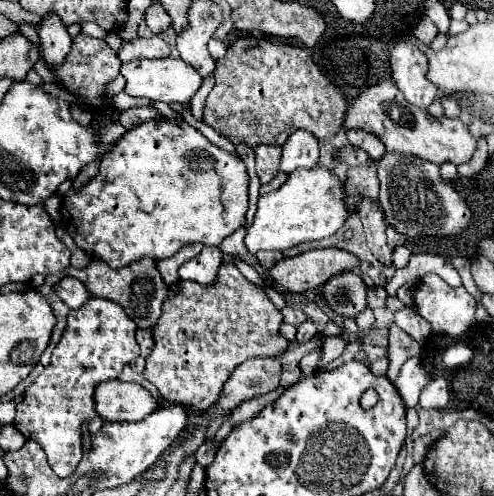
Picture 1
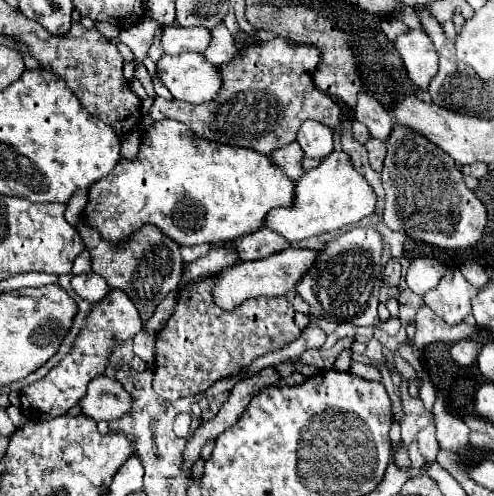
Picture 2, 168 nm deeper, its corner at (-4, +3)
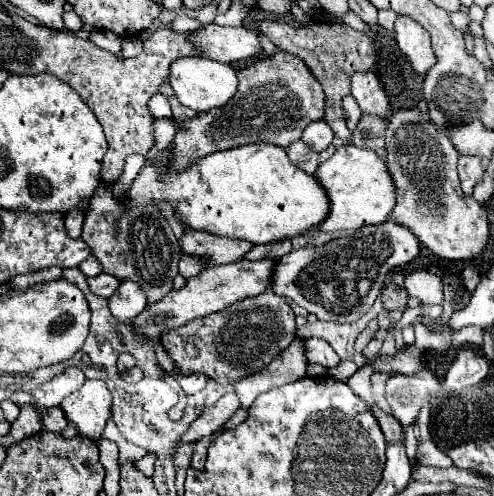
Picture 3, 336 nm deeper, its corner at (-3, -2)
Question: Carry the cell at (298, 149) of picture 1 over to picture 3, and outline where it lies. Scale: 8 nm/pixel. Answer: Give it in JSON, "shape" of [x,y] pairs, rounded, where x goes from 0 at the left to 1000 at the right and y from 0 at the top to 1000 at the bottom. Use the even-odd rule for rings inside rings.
{"shape":[[[656,242],[632,246],[632,250],[615,262],[615,270],[611,270],[611,282],[615,282],[628,298],[636,298],[640,306],[660,302],[664,290],[672,286],[672,278],[676,278],[676,266],[672,266],[672,258],[668,258]]]}

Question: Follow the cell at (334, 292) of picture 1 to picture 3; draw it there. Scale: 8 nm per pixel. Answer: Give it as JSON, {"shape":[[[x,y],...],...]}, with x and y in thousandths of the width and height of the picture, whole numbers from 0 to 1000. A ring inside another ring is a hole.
{"shape":[[[785,444],[765,456],[729,460],[717,476],[692,476],[652,496],[583,508],[555,528],[547,585],[563,597],[587,601],[648,645],[721,649],[753,621],[789,544],[818,540],[846,512],[846,480],[822,456]]]}

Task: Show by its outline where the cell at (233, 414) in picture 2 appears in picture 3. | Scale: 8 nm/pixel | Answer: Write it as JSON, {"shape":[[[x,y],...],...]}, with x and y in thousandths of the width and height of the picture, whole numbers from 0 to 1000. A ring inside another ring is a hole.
{"shape":[[[599,677],[599,685],[563,718],[555,722],[543,742],[498,758],[474,774],[474,786],[490,810],[490,819],[506,823],[522,794],[587,774],[595,766],[611,766],[619,758],[619,714],[615,714],[615,681]]]}

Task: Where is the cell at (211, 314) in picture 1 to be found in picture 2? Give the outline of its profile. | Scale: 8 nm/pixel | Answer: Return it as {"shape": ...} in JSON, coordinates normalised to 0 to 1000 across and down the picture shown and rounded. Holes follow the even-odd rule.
{"shape":[[[423,554],[370,575],[358,587],[350,635],[318,675],[310,784],[338,808],[411,792],[431,772],[488,752],[520,720],[561,708],[609,675],[593,651],[597,623],[577,599],[516,599],[476,627],[451,627],[431,607],[435,563],[439,554]]]}

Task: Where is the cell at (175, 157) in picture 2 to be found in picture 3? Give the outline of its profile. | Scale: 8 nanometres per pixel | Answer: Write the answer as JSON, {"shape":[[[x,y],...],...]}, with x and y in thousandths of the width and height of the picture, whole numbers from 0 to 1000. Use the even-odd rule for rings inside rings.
{"shape":[[[547,286],[433,306],[372,347],[336,335],[332,355],[316,331],[296,327],[251,395],[251,411],[287,415],[316,411],[320,403],[340,403],[352,415],[368,456],[506,484],[510,492],[547,492],[555,484],[623,472],[632,460],[644,460],[644,452],[660,444],[660,427],[668,427],[660,379],[648,379],[644,359],[611,347],[587,327],[575,298]]]}

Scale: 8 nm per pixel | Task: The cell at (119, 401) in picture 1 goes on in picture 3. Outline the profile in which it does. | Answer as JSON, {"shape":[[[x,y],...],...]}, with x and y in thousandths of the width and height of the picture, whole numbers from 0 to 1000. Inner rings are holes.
{"shape":[[[174,766],[170,778],[126,806],[134,847],[158,863],[166,879],[202,887],[215,847],[223,843],[227,794],[206,766]]]}

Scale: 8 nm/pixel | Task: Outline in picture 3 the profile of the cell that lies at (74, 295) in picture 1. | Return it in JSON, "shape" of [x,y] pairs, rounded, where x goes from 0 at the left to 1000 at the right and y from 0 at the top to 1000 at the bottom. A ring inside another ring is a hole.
{"shape":[[[202,548],[202,552],[190,556],[190,560],[178,560],[182,585],[186,585],[194,597],[202,597],[202,601],[223,601],[223,597],[235,589],[239,573],[243,573],[243,565],[231,560],[231,556],[219,556],[215,548]]]}

